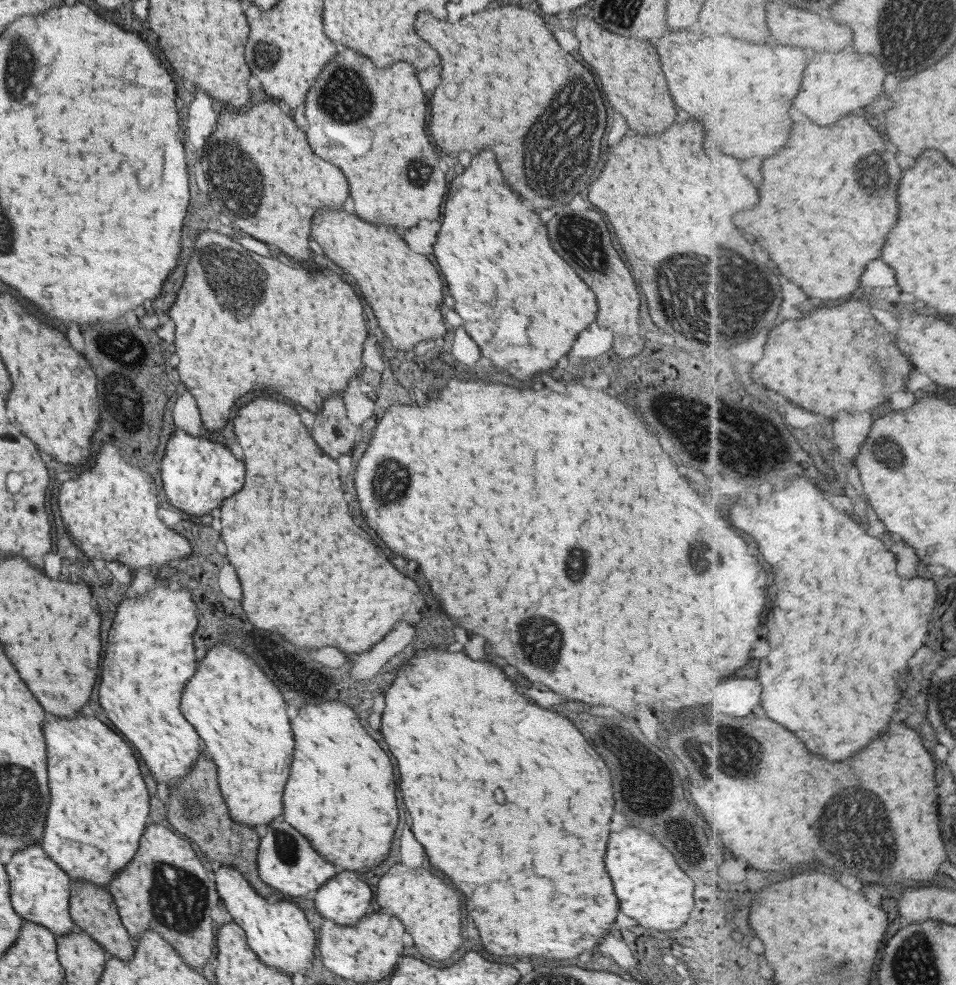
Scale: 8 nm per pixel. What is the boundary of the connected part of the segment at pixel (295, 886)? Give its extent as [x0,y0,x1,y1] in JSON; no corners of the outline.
[257,816,340,896]

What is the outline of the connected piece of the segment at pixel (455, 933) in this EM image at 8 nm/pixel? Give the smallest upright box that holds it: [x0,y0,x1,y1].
[376,862,462,962]

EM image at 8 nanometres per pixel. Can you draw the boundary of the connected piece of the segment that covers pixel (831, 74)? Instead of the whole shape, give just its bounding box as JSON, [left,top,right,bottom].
[798,52,888,126]

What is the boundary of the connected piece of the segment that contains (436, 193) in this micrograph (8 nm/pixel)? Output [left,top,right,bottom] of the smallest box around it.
[304,48,446,228]

